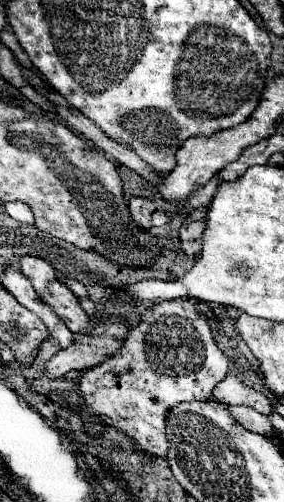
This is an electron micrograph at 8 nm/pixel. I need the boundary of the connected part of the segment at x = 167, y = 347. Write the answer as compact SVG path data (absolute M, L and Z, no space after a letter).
M190 299L160 301L146 309L142 321L128 333L122 351L118 351L106 363L92 367L82 375L78 383L82 405L78 407L62 405L62 407L80 411L80 419L84 421L82 431L88 433L90 437L100 437L100 433L94 427L90 427L94 423L100 423L104 427L112 427L124 433L128 439L136 443L140 451L146 453L148 459L156 459L156 457L164 457L168 451L166 415L170 413L170 409L184 401L208 401L212 397L214 385L222 381L226 373L228 373L228 359L216 347L210 325L204 313L198 309L198 305Z

